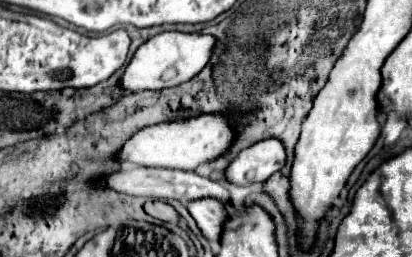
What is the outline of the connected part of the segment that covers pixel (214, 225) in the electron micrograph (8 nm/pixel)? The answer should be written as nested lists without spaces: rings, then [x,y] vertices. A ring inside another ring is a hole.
[[[194,199],[186,203],[186,209],[206,239],[220,241],[220,231],[228,217],[224,203],[218,203],[218,199]]]

